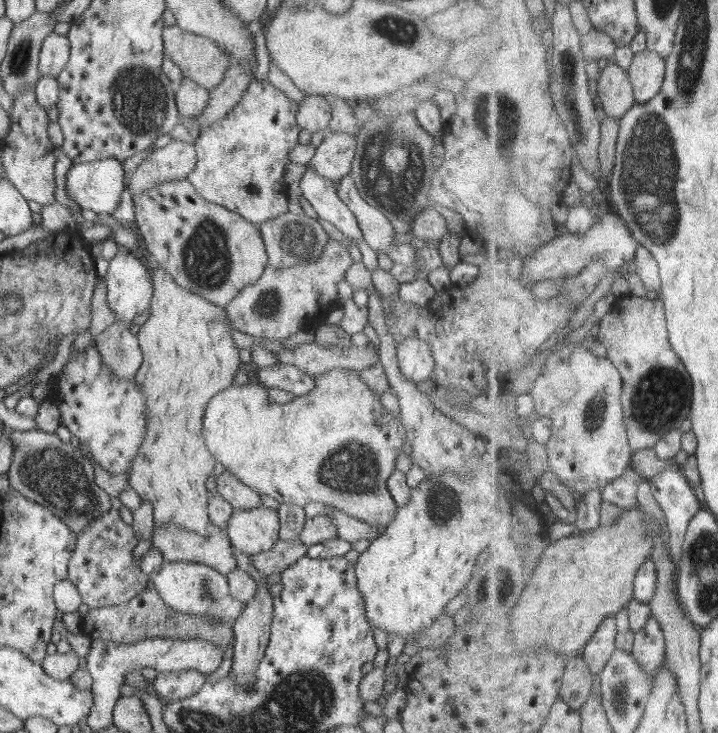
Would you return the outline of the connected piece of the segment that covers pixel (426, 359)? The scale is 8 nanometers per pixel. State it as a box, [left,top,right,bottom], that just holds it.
[397,336,435,383]

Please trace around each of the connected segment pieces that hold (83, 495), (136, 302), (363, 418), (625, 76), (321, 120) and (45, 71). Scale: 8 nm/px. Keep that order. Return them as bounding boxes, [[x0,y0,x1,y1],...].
[[7,429,113,532],[103,252,154,324],[202,369,407,528],[598,60,639,116],[296,95,332,134],[38,33,70,77]]

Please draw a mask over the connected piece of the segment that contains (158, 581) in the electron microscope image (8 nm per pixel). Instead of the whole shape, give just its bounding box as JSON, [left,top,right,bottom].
[152,561,246,620]

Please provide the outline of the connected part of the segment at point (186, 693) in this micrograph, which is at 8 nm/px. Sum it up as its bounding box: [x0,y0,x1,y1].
[150,669,207,700]

